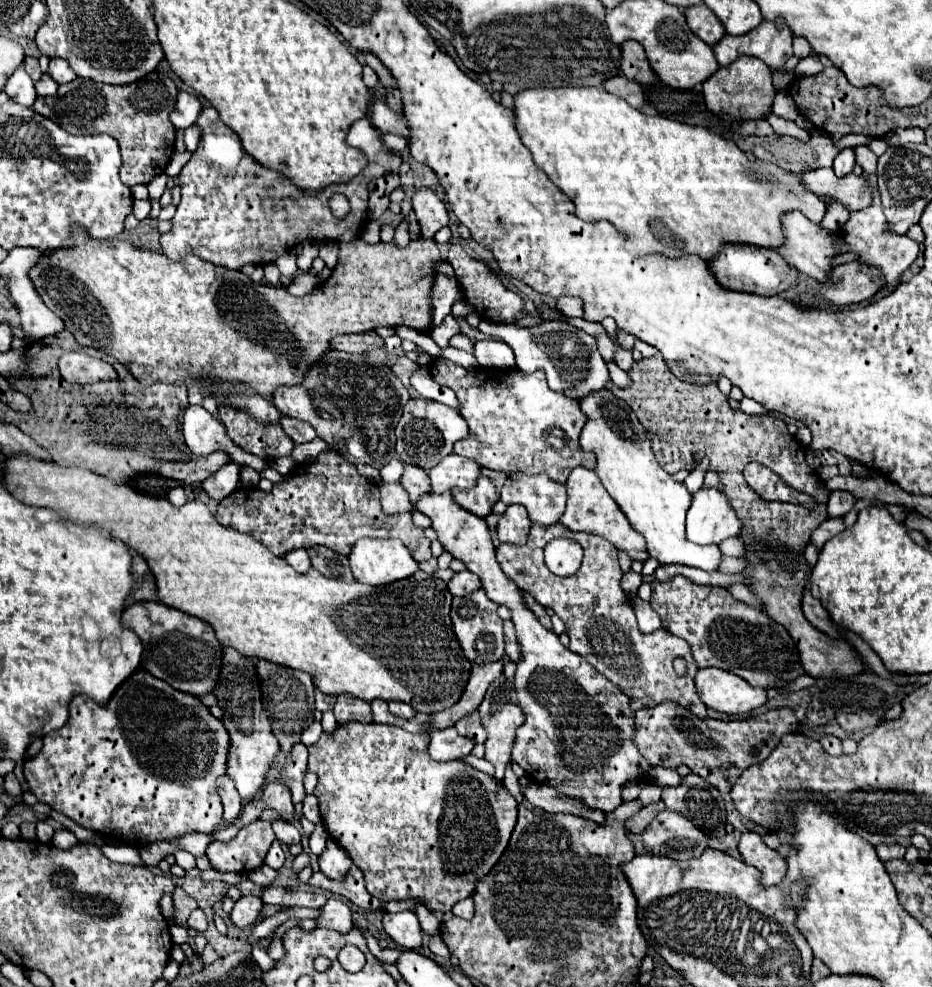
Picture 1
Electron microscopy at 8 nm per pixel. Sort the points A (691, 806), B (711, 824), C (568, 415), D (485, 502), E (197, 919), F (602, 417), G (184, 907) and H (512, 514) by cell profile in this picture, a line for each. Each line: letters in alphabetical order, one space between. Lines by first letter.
A B
C
D
E
F
G
H

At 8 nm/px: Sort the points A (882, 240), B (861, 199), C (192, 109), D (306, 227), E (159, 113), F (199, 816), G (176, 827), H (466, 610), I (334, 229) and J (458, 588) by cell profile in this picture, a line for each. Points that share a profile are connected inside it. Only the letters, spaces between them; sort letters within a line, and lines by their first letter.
A
B
C
D I
E
F G
H
J

